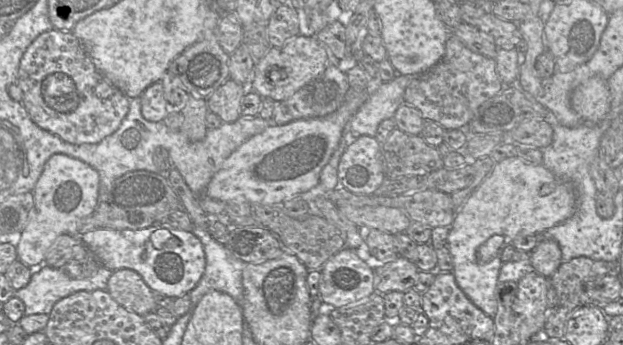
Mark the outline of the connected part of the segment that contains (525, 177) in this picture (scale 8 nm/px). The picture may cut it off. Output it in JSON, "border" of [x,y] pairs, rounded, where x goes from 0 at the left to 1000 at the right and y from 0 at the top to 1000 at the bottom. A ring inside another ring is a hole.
{"border":[[[830,452],[795,472],[782,513],[732,617],[721,661],[717,716],[727,751],[726,791],[735,832],[766,893],[791,925],[809,719],[830,681],[868,684],[912,635],[923,603],[920,545],[909,528],[896,525],[872,475],[851,475]],[[795,678],[807,687],[806,707],[787,757],[770,762],[766,751],[769,713]]]}

